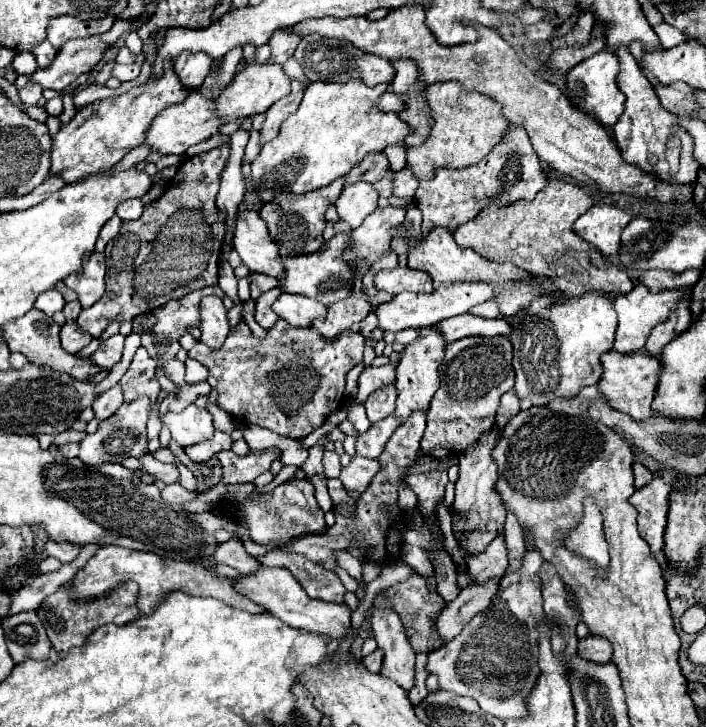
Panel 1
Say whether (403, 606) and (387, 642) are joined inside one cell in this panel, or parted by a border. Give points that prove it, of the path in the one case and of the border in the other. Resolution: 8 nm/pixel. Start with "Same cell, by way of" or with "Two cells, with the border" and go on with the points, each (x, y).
Two cells, with the border (374, 607), (396, 612), (400, 617), (401, 623), (404, 625), (406, 636), (415, 653)

